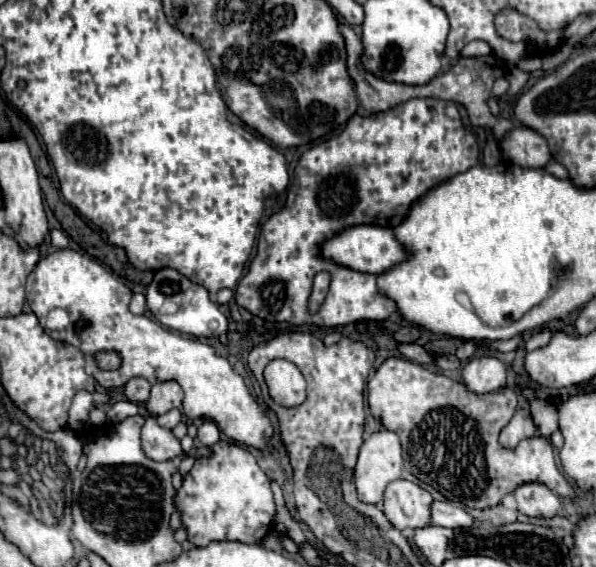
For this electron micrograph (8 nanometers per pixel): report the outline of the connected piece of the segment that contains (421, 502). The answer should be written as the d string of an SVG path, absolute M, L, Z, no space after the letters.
M394 480L384 494L382 512L398 530L430 526L432 496L410 480Z

